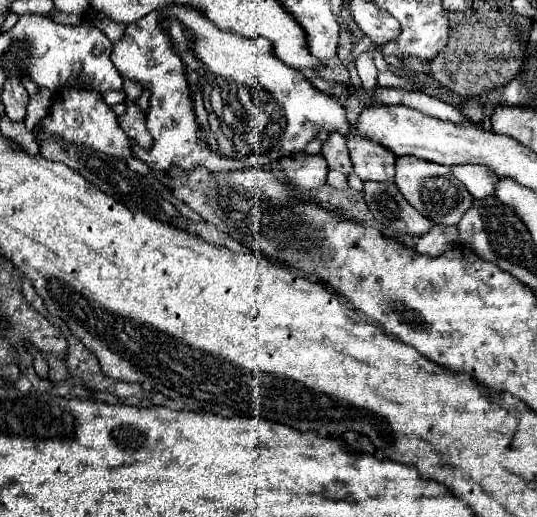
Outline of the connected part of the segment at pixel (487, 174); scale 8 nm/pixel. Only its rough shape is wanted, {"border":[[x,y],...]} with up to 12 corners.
{"border":[[456,165],[450,171],[476,197],[494,191],[494,175],[486,167]]}

